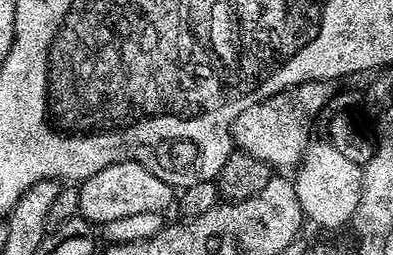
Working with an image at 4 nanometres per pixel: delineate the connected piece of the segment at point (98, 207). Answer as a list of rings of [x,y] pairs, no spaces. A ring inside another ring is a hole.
[[[136,161],[113,163],[93,175],[89,175],[78,186],[81,195],[79,217],[95,227],[102,227],[113,219],[121,219],[124,215],[145,215],[146,212],[163,213],[172,208],[177,193],[172,185],[157,179],[153,171],[141,167]]]

